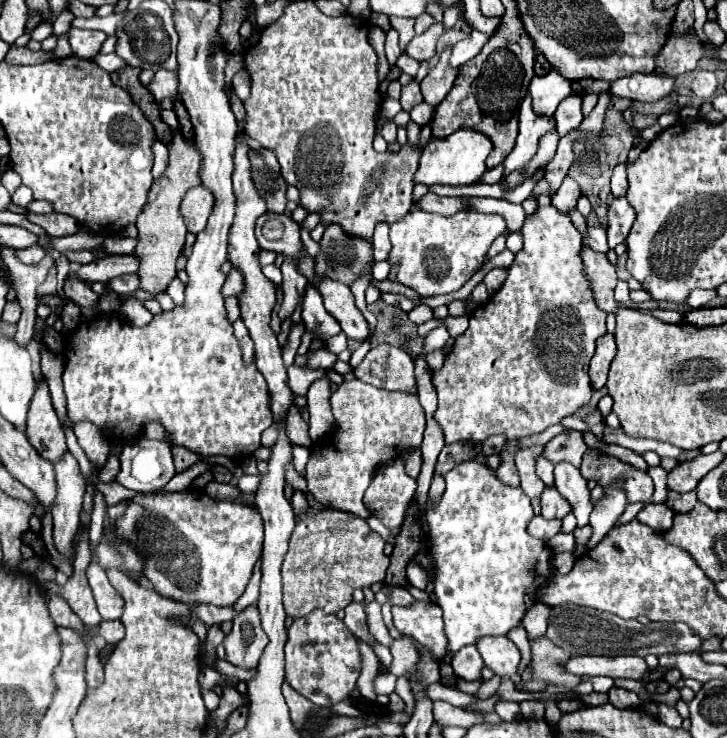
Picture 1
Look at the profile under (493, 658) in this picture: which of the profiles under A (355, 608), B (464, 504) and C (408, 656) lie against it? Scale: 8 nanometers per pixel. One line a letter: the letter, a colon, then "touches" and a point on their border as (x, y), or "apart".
A: apart
B: touches (490, 635)
C: apart

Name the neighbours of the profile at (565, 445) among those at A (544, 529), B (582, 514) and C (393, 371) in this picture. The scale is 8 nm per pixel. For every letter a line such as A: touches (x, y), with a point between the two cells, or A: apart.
A: apart
B: touches (568, 463)
C: apart

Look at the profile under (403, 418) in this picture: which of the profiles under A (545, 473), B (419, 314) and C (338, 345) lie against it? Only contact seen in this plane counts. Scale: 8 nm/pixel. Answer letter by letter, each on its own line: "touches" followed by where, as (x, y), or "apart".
A: apart
B: apart
C: apart

